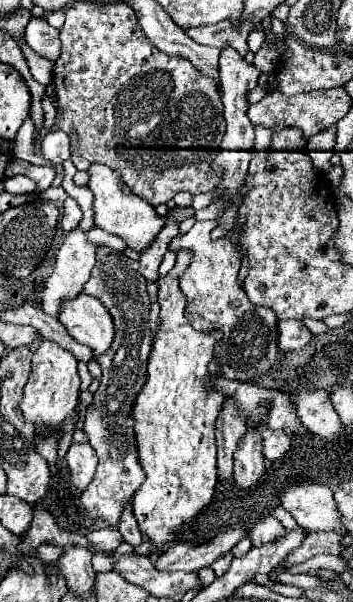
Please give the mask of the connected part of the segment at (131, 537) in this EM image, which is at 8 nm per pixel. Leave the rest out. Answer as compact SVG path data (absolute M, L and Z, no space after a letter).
M131 505L123 511L121 523L119 523L119 533L121 533L123 539L125 539L127 543L131 543L133 547L141 543L141 531L139 531L139 527L137 527L137 521L135 521L133 513L131 513Z

